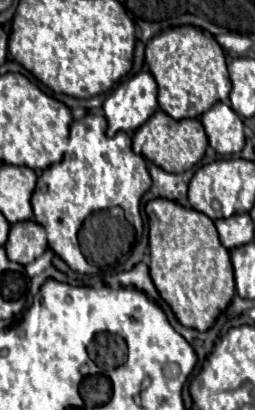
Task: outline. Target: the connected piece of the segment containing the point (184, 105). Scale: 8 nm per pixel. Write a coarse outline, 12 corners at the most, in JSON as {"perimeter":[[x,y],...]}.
{"perimeter":[[196,26],[146,46],[158,104],[174,120],[228,100],[220,44]]}

